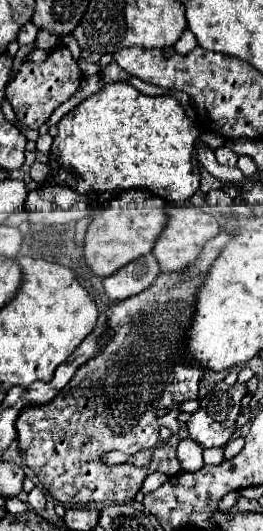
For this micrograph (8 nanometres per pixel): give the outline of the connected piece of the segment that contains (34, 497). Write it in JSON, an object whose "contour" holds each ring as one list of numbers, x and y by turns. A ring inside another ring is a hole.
{"contour":[[35,487,35,489,29,493,29,505,33,507,33,511,35,511,35,513,41,513,41,511,45,511,45,509,47,509,47,507,45,507,45,503,47,503,47,501,45,501,45,497,43,497,41,489,37,489,37,487]]}

